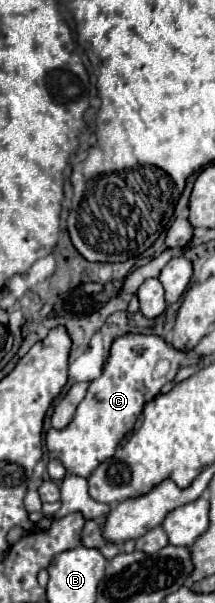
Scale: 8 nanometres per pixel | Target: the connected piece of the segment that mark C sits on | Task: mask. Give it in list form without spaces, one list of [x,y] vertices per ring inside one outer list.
[[[128,333],[118,337],[112,343],[110,357],[102,375],[90,383],[84,401],[78,405],[74,421],[62,431],[48,431],[46,445],[50,457],[60,459],[68,473],[88,479],[102,461],[114,455],[122,437],[134,427],[144,403],[152,401],[160,393],[162,385],[174,379],[184,357],[184,351],[174,349],[170,343],[156,335]]]

